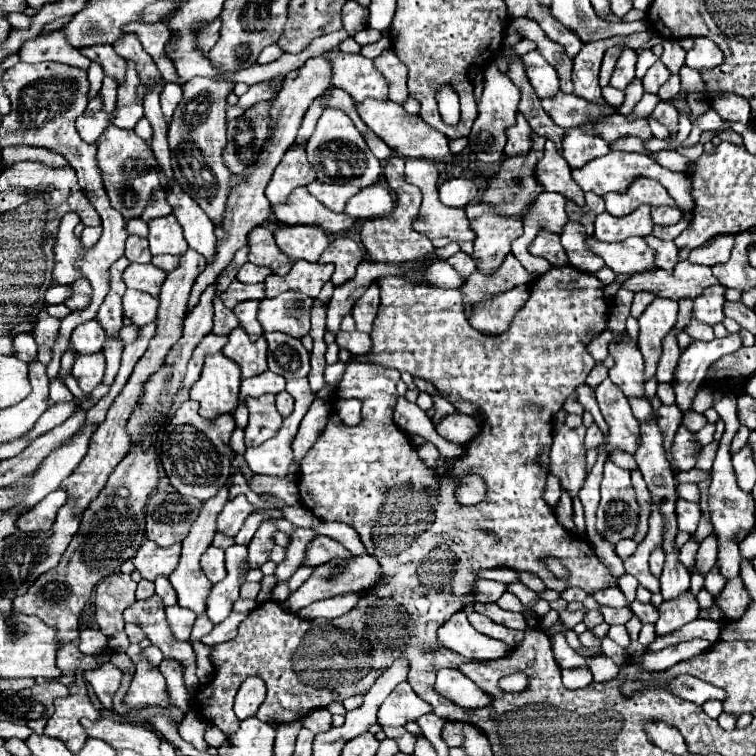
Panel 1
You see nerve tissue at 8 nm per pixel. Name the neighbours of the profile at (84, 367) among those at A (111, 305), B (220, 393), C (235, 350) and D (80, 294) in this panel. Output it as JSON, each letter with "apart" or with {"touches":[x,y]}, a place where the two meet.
{"A":"apart","B":"apart","C":"apart","D":"apart"}

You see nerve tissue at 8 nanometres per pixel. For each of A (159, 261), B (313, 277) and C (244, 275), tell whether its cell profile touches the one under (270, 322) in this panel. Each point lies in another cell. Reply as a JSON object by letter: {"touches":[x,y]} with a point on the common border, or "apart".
{"A":"apart","B":{"touches":[291,290]},"C":"apart"}

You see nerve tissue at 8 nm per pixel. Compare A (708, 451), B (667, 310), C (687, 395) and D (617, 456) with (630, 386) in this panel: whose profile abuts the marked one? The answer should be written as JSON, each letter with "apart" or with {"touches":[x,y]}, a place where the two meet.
{"A":"apart","B":{"touches":[643,361]},"C":"apart","D":"apart"}

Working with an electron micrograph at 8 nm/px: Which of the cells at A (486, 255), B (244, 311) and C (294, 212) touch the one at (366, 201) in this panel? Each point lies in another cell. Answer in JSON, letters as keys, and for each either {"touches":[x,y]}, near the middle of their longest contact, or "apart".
{"A":"apart","B":"apart","C":{"touches":[352,216]}}

